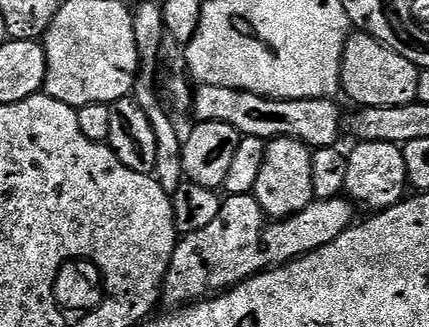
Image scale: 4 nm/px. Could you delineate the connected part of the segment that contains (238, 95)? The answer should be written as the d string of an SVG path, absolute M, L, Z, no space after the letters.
M201 84L200 87L192 93L191 96L191 116L194 116L194 121L206 124L207 122L227 122L227 126L235 126L235 130L239 130L242 136L254 136L263 141L274 140L282 136L283 138L295 138L296 140L301 140L305 145L307 145L310 150L314 148L332 148L338 143L337 139L341 136L341 128L343 132L343 120L341 124L341 108L336 103L336 99L330 98L324 100L323 98L311 98L310 100L276 100L270 96L260 96L254 92L244 92L238 88L228 88L227 86L215 86L214 84Z

